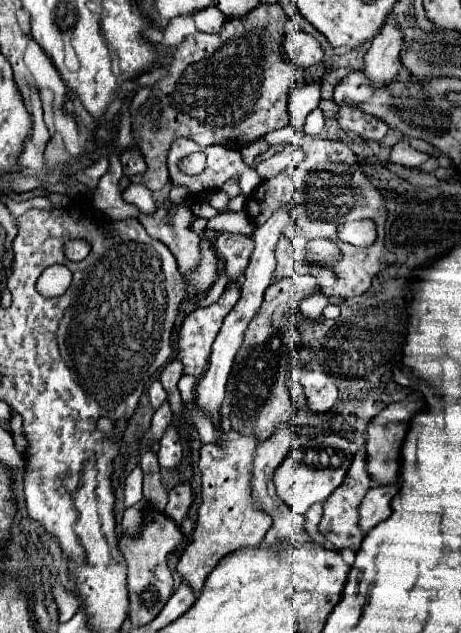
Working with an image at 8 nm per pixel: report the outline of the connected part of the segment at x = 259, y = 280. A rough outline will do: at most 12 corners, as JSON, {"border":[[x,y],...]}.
{"border":[[280,208],[252,234],[242,296],[212,344],[194,402],[222,430],[222,400],[244,330],[272,284],[274,246],[290,222]]}

